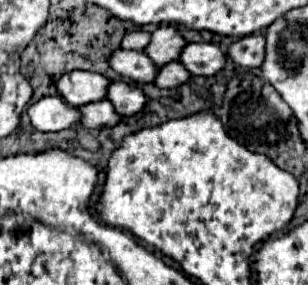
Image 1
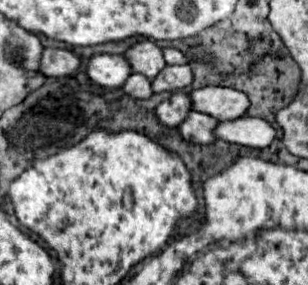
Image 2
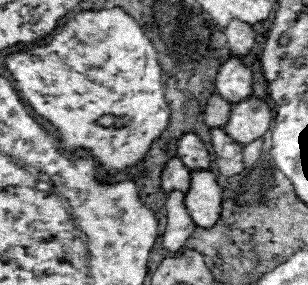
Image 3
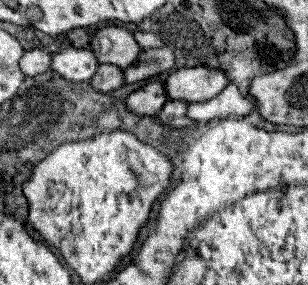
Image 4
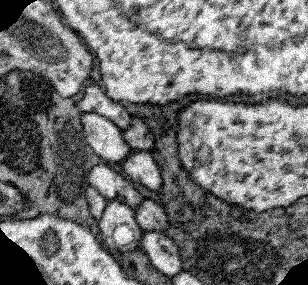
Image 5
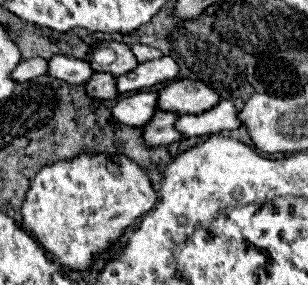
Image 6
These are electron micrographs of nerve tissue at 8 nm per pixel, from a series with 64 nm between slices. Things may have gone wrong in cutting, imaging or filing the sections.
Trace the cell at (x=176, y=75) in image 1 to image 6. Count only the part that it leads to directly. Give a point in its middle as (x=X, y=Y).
(x=102, y=86)

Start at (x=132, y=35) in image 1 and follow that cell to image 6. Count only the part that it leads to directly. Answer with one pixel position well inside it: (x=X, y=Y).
(x=145, y=53)

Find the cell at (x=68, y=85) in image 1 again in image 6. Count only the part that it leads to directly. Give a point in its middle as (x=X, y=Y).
(x=184, y=95)

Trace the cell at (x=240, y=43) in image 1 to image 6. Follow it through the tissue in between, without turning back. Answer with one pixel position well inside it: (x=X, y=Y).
(x=31, y=68)

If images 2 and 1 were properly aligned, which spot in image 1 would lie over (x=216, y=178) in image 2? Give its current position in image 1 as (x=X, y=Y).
(x=91, y=163)

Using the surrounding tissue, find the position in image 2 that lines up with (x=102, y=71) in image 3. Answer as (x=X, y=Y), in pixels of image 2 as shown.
(x=80, y=204)

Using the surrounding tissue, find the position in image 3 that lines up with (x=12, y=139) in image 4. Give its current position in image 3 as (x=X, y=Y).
(x=163, y=2)

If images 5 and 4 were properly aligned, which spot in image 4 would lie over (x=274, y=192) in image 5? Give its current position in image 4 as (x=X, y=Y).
(x=49, y=189)

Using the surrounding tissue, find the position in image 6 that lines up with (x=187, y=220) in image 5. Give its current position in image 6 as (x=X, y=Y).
(x=86, y=109)

